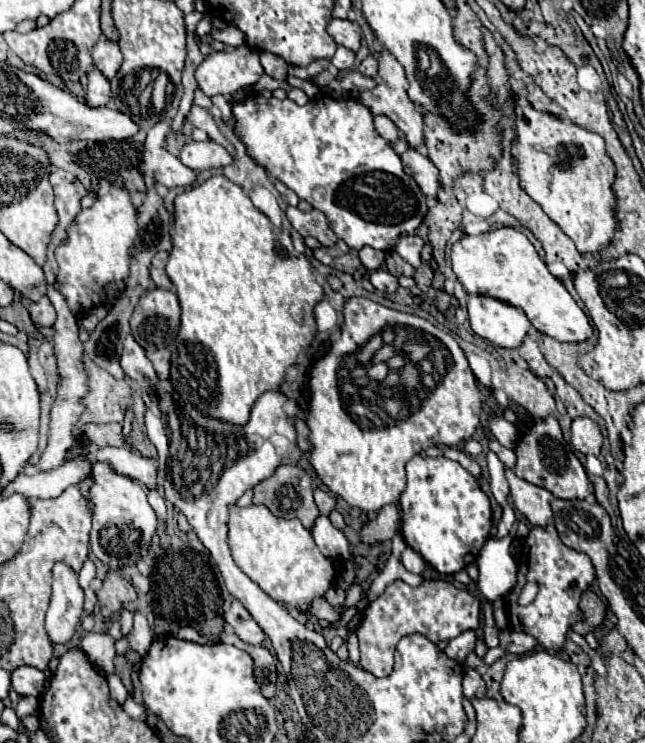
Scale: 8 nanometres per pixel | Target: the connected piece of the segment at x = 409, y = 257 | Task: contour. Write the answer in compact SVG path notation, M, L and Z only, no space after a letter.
M404 235L404 237L398 239L394 251L406 263L410 263L412 267L420 267L420 251L422 251L422 247L424 247L422 237L418 237L418 235Z

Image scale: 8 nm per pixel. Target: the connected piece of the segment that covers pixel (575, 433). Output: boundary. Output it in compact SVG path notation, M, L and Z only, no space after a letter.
M576 417L572 421L572 445L584 455L600 455L602 433L590 417Z

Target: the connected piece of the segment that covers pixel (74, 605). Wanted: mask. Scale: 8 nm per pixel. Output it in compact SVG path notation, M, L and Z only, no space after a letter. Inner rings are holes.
M54 565L54 585L52 601L46 613L46 635L52 645L68 643L82 617L84 591L78 585L78 577L64 565Z

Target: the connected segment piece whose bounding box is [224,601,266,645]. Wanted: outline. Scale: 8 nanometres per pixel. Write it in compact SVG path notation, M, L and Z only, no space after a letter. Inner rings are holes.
M232 601L230 609L224 613L224 621L228 625L232 625L234 631L236 631L236 635L242 641L250 643L250 645L262 645L262 641L266 639L266 635L260 629L260 625L252 619L252 615L238 601Z

